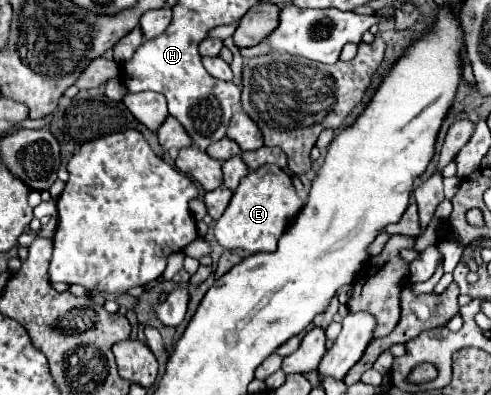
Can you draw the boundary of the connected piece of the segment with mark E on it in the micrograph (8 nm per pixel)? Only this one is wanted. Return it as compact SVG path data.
M266 164L240 180L240 186L234 190L226 212L214 226L214 236L226 250L242 248L250 254L274 252L278 238L284 234L290 220L298 216L302 206L304 202L296 194L290 176L274 164Z

